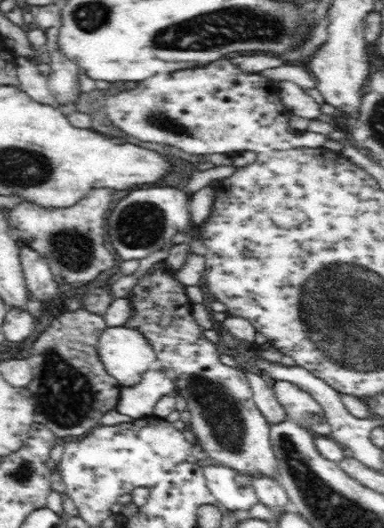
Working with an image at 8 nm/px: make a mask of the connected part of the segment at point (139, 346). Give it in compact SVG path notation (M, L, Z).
M108 326L99 338L97 354L99 354L106 371L118 380L121 387L135 386L147 369L162 368L158 355L152 344L149 343L147 336L141 331L137 331L137 328Z

